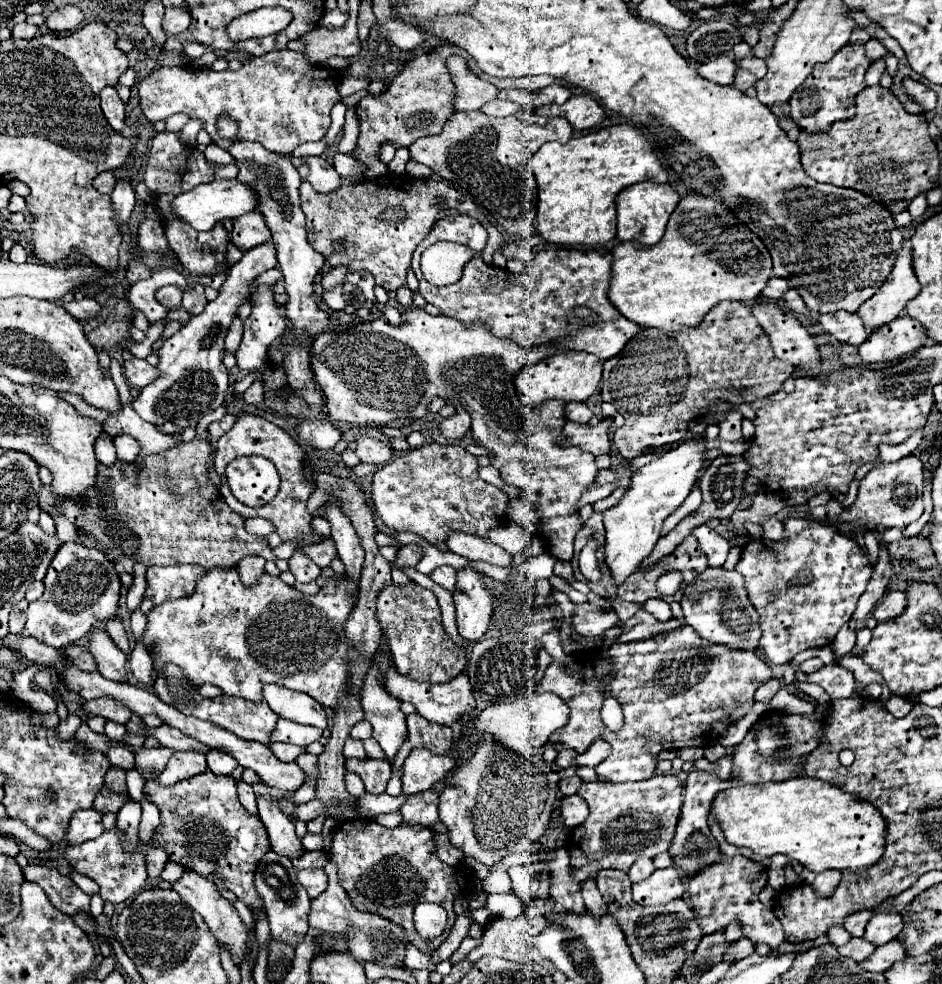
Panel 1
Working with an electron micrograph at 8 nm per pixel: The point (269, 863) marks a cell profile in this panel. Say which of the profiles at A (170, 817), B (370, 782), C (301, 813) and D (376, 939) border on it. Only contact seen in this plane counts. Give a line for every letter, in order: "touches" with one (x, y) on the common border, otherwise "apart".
A: touches (257, 891)
B: apart
C: apart
D: touches (308, 913)

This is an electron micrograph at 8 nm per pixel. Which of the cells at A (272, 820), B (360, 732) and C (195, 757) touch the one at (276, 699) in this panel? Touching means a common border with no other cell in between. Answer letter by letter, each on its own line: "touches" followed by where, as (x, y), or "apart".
A: apart
B: apart
C: apart

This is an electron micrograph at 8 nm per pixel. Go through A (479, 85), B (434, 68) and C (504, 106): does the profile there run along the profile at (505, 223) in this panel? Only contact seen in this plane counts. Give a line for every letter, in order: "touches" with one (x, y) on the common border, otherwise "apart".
A: touches (467, 111)
B: touches (433, 134)
C: touches (498, 116)

